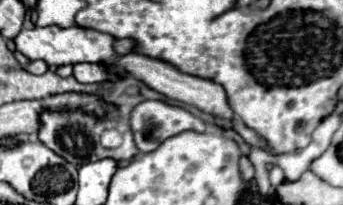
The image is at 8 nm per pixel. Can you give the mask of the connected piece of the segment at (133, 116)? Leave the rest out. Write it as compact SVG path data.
M142 101L140 105L136 105L130 113L130 127L132 127L132 133L134 133L134 141L136 141L136 147L140 153L152 153L160 147L160 143L164 143L166 139L182 133L182 131L196 131L196 133L204 133L208 127L202 119L198 119L196 115L188 113L186 109L182 107L176 107L176 105L170 105L166 101Z

